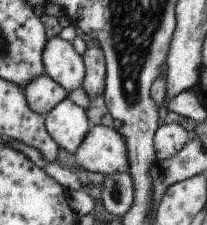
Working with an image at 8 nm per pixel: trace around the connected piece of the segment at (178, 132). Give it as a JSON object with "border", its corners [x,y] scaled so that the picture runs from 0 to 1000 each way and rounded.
{"border":[[[773,542],[739,609],[739,662],[749,702],[773,716],[812,716],[860,680],[908,627],[899,573],[850,542]]]}

